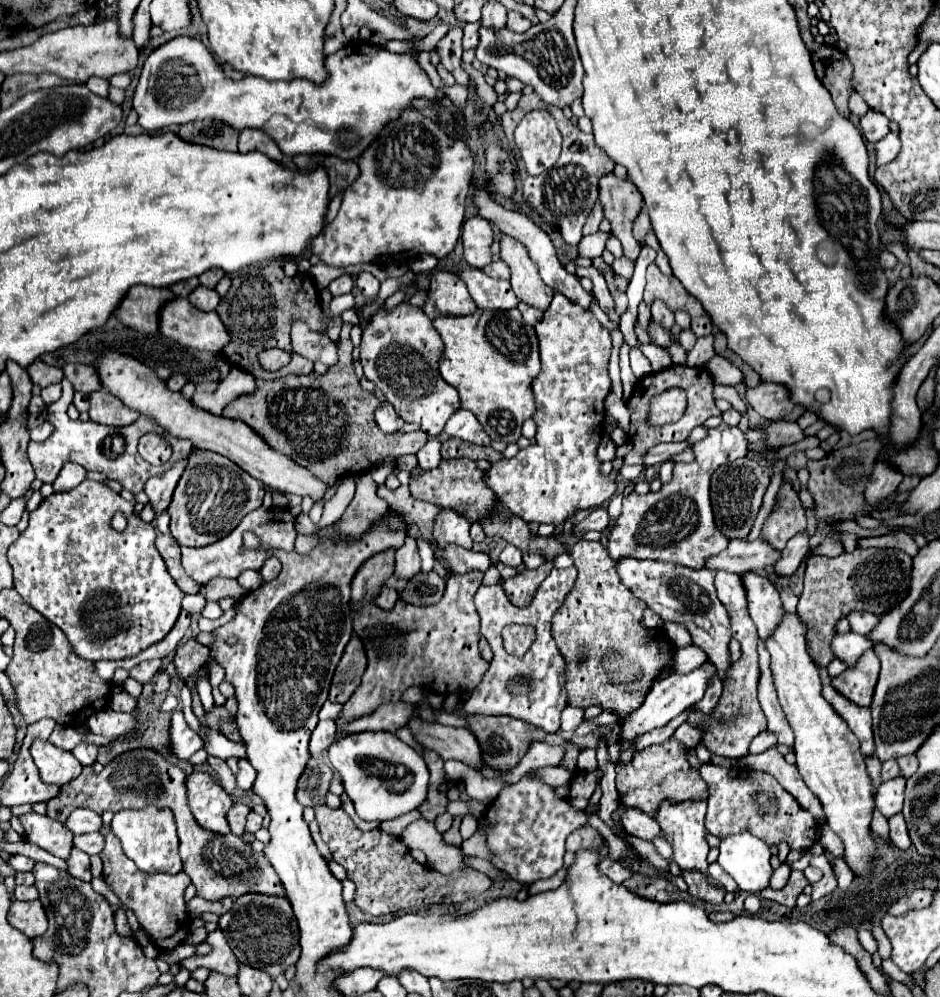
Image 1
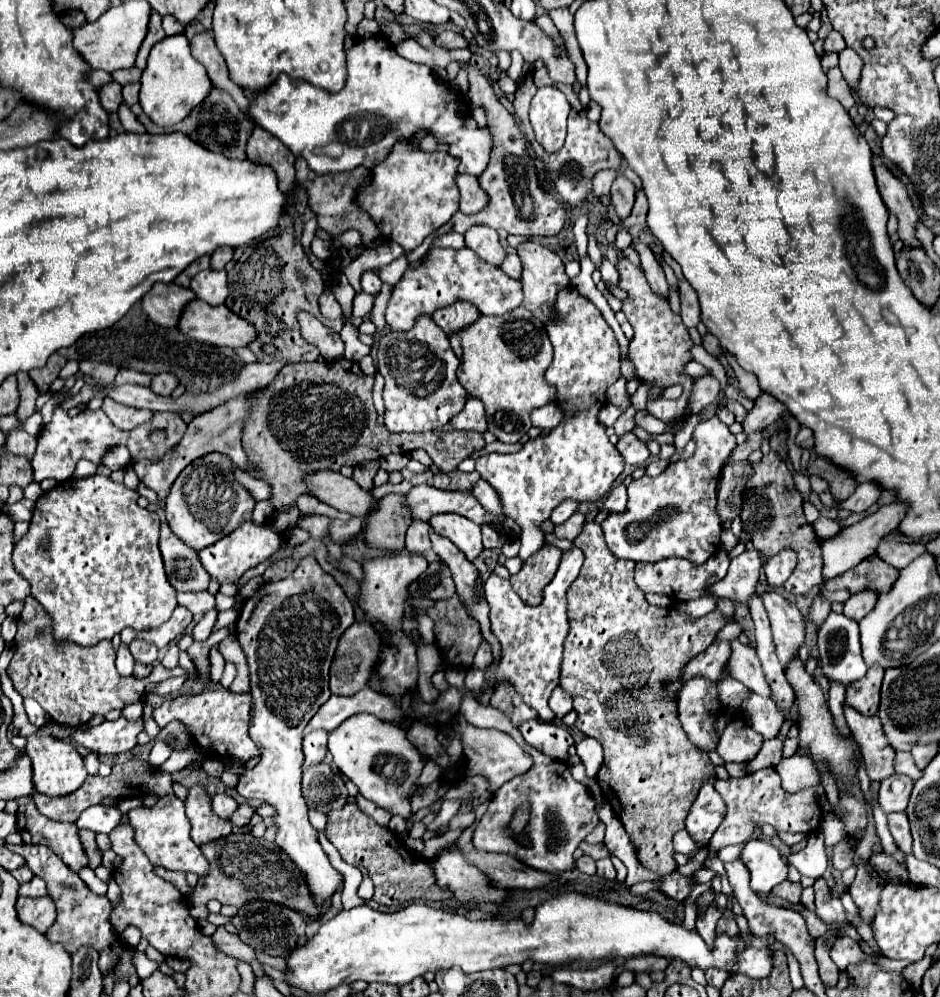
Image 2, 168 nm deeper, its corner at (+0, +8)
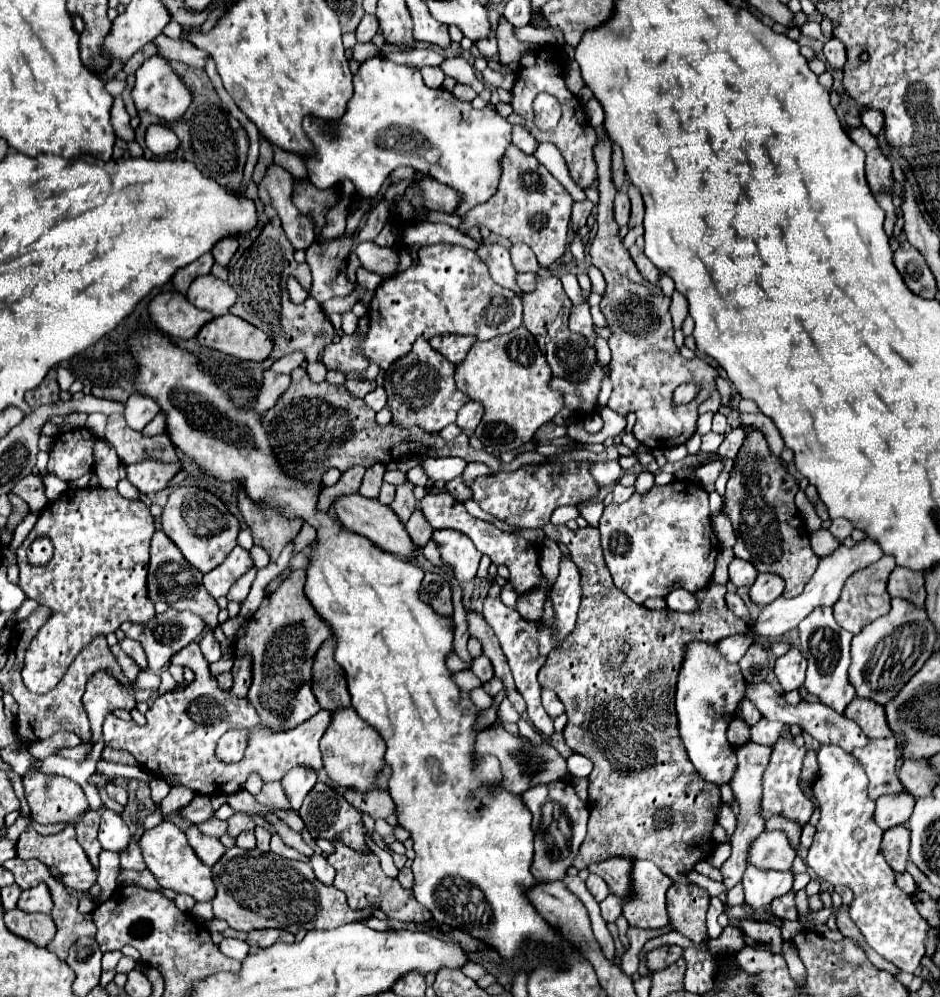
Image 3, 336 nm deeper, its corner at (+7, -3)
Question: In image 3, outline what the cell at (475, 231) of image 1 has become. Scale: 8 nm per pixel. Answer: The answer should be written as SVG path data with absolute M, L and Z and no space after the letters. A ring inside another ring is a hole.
M483 243L479 249L477 249L479 257L487 263L489 267L489 273L493 277L495 283L499 283L501 287L505 289L511 289L515 295L523 297L523 291L519 289L517 285L517 271L511 263L511 257L509 257L509 251L503 247L503 245L489 245L489 243Z

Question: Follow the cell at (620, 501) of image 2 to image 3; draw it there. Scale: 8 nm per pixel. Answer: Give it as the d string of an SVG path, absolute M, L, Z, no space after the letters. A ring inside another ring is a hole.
M617 483L617 485L613 487L613 497L615 497L613 501L615 501L615 503L623 503L623 501L627 501L633 493L635 493L635 485L631 485L631 487L623 487L623 485Z

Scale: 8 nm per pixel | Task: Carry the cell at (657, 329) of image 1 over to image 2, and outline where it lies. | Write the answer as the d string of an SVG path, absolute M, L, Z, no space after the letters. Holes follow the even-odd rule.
M622 252L620 254L620 262L618 262L618 272L620 272L620 288L624 288L628 292L628 300L624 300L624 314L628 318L628 322L634 328L634 338L630 340L628 346L628 354L634 360L636 366L636 374L642 380L642 383L652 385L648 394L648 412L664 422L676 422L676 420L684 420L684 406L688 402L688 394L692 388L692 378L682 374L680 368L684 366L684 362L690 362L690 334L688 328L682 324L680 316L676 316L670 310L670 304L664 302L664 298L656 298L656 294L652 294L642 268L632 266ZM675 384L680 384L684 388L682 396L678 400L664 400L662 391Z

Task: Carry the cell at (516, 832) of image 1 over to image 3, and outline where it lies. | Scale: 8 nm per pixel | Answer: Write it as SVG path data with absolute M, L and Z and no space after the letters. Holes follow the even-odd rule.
M569 781L537 785L529 791L525 791L523 801L529 807L529 811L533 813L533 831L535 831L535 861L531 867L533 875L541 881L563 881L567 885L567 889L571 889L571 893L575 893L583 901L583 905L589 911L591 923L593 923L595 939L599 941L603 953L613 961L615 959L615 945L613 945L611 933L607 931L607 923L603 921L603 917L599 913L599 903L587 891L585 881L581 881L579 877L567 875L567 867L571 865L573 857L577 855L579 845L583 843L585 833L587 833L587 821L589 821L587 803L579 799L579 795L575 793L575 789Z

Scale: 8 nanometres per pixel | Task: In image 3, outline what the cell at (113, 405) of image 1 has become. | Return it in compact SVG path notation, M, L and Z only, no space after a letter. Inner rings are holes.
M119 413L109 417L105 439L117 447L119 459L125 465L141 463L145 459L181 465L181 459L177 457L173 445L169 445L169 437L165 437L165 433L151 437L151 439L143 437L139 431L129 429L129 425L125 425L123 415Z

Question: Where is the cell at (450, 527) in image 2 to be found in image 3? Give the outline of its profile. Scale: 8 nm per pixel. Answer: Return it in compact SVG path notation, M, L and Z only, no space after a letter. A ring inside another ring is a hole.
M441 529L433 533L433 539L439 545L443 563L453 569L453 577L459 583L471 581L477 575L481 553L467 535L451 529Z

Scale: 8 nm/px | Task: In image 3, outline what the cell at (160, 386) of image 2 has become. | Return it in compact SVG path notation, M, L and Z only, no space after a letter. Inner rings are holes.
M131 395L127 405L125 405L125 419L127 425L135 431L141 431L155 415L159 413L157 403L149 401L149 397L141 397L141 395Z

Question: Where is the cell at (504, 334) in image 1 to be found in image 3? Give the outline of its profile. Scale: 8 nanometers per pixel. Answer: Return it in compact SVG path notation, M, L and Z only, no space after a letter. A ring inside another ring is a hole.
M523 325L519 329L515 329L513 333L493 337L489 341L477 341L473 345L473 349L469 351L469 357L461 365L457 365L457 371L455 371L457 389L463 391L469 399L481 401L483 407L485 407L485 415L483 415L481 423L477 425L475 435L487 447L491 447L495 453L513 451L515 447L531 441L535 431L543 423L549 423L561 411L563 393L557 391L557 389L551 389L549 381L551 381L551 369L549 369L549 365L547 365L547 361L541 353L535 337Z

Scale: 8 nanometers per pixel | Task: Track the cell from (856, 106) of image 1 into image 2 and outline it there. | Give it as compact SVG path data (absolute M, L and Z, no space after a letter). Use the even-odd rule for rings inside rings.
M844 48L840 54L840 70L848 82L848 86L856 92L856 86L860 84L860 72L862 72L862 62L860 56L852 48Z

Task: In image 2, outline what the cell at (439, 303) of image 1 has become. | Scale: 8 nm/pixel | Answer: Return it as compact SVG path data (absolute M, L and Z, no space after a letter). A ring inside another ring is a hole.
M456 300L454 304L444 306L444 308L440 308L440 310L436 310L432 314L434 322L446 334L456 332L456 330L462 330L464 326L470 326L478 316L480 316L478 308L472 306L472 302L466 302L466 300Z

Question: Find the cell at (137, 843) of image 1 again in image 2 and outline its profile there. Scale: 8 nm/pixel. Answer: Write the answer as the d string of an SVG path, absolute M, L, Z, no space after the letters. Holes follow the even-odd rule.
M174 794L162 796L154 806L140 804L128 812L128 824L134 828L134 840L144 850L152 866L164 866L168 870L194 872L204 876L208 872L208 862L202 856L200 848L190 838L190 822L184 814L184 802Z

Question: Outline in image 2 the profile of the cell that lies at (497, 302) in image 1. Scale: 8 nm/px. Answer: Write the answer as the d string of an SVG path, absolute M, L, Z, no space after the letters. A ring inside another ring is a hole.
M432 248L418 268L408 268L402 280L394 286L392 298L386 308L386 322L392 330L410 330L416 316L432 314L440 306L456 300L472 302L482 314L494 316L514 310L522 304L522 286L518 280L506 276L498 266L480 260L470 248Z

